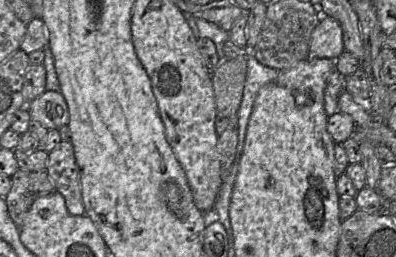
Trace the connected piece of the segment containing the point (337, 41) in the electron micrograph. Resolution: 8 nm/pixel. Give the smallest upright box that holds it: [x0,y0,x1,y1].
[307,16,343,60]

